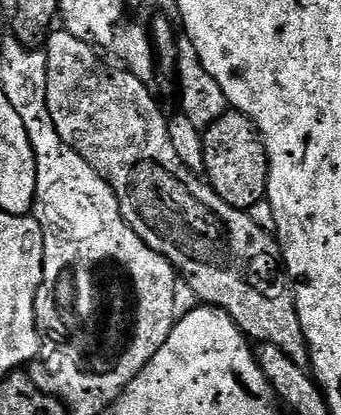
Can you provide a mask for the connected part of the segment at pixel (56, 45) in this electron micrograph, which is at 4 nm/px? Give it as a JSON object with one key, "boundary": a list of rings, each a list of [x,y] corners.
{"boundary":[[[56,28],[48,36],[46,47],[48,58],[48,95],[46,96],[46,104],[50,108],[50,120],[54,120],[54,128],[58,132],[58,136],[62,136],[65,144],[75,154],[82,156],[84,163],[90,168],[94,168],[94,172],[98,172],[98,176],[102,176],[102,180],[106,180],[106,184],[120,202],[120,211],[126,220],[126,224],[130,224],[130,228],[134,228],[134,232],[138,237],[155,254],[161,254],[175,268],[177,275],[182,279],[183,285],[185,282],[200,297],[199,301],[203,305],[215,306],[217,310],[225,310],[234,320],[236,327],[244,333],[244,337],[253,343],[263,344],[269,342],[274,344],[274,348],[282,348],[282,352],[286,352],[286,356],[290,356],[290,360],[294,360],[294,364],[307,367],[309,365],[308,342],[304,339],[302,324],[296,315],[296,298],[292,295],[292,283],[289,282],[287,273],[282,265],[279,241],[271,233],[258,228],[248,213],[226,204],[226,200],[218,197],[203,177],[192,174],[186,168],[186,164],[182,164],[182,160],[178,160],[178,152],[174,152],[174,144],[170,144],[168,118],[166,114],[160,111],[160,106],[156,103],[155,96],[148,91],[150,89],[149,83],[144,82],[138,76],[129,74],[127,69],[120,68],[120,70],[115,70],[114,67],[107,66],[95,52],[97,53],[89,43],[78,40],[69,30]]]}

